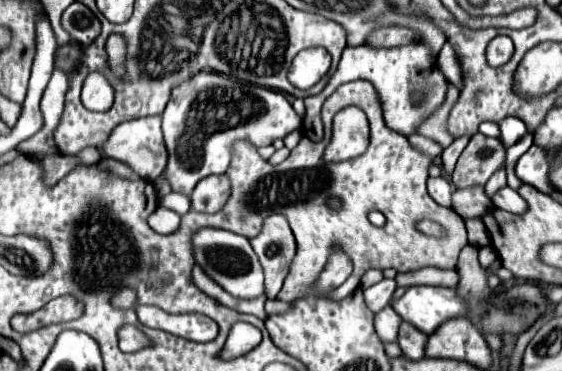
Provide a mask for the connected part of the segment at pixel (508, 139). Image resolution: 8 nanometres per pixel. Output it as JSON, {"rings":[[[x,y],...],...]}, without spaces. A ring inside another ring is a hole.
{"rings":[[[513,116],[503,118],[501,122],[497,122],[497,126],[499,126],[499,130],[501,130],[499,140],[503,142],[505,148],[513,146],[521,136],[527,134],[527,126],[525,126],[525,122],[519,120],[519,118],[513,118]]]}

